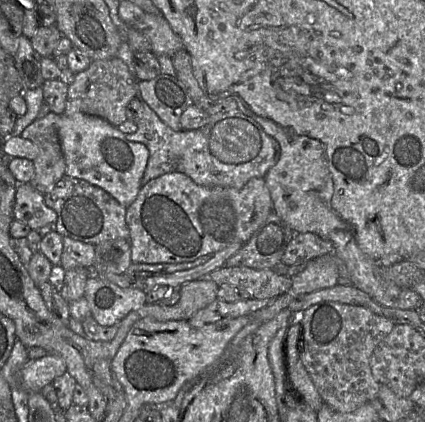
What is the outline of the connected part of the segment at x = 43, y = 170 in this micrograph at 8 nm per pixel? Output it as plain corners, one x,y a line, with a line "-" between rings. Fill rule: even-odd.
50,111
46,116
35,119
21,134
39,148
39,155
33,161
34,177
29,183
43,195
53,189
66,172
58,135
59,120
60,115

